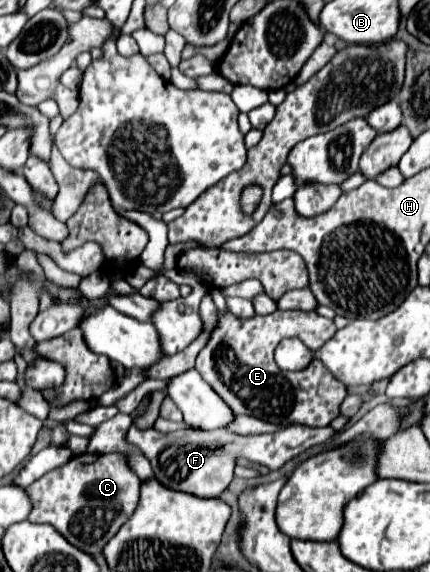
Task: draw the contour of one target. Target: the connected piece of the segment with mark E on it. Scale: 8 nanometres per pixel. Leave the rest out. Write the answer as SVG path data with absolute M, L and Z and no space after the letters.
M274 311L266 317L254 315L252 319L220 313L214 335L196 359L196 371L236 415L252 415L278 425L300 423L326 427L338 417L338 407L346 397L346 387L330 377L330 371L326 371L318 359L312 359L308 367L296 373L280 369L274 361L274 349L282 339L298 337L314 353L334 335L334 331L336 327L332 319L320 317L314 311Z

